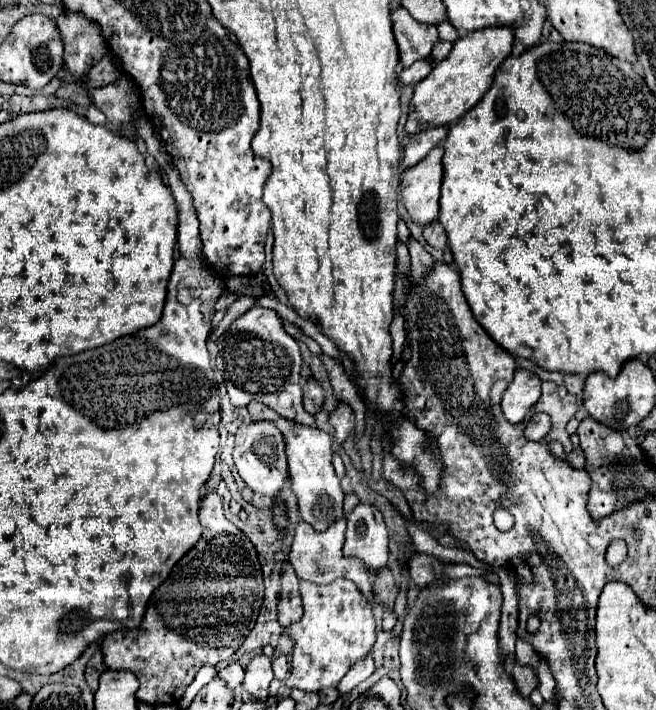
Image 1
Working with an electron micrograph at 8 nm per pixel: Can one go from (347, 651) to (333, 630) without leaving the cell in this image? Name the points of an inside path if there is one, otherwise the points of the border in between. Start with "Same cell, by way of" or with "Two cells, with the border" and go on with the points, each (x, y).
Same cell, by way of (334, 644)

